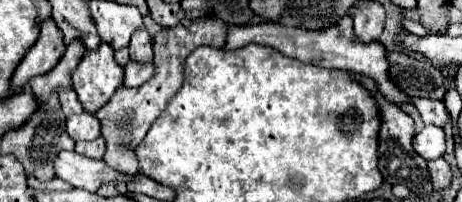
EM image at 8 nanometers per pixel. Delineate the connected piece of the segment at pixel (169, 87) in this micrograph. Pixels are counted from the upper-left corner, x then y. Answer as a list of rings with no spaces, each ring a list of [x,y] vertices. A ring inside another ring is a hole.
[[[183,19],[171,29],[161,29],[153,37],[153,51],[155,51],[155,65],[157,73],[153,79],[143,83],[141,87],[119,87],[115,95],[95,113],[101,123],[101,135],[105,137],[106,151],[103,161],[113,167],[115,171],[121,171],[125,175],[135,175],[139,171],[135,147],[143,141],[147,135],[151,123],[163,113],[167,103],[173,99],[173,95],[183,85],[183,61],[185,57],[199,45],[209,45],[221,49],[225,45],[225,33],[227,25],[219,19]]]

